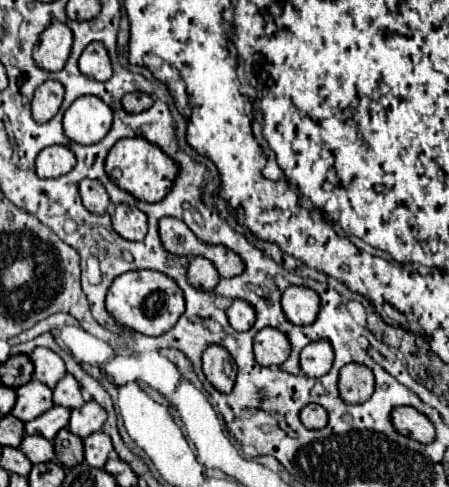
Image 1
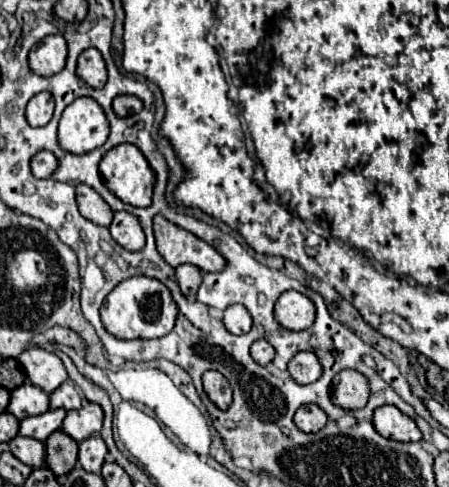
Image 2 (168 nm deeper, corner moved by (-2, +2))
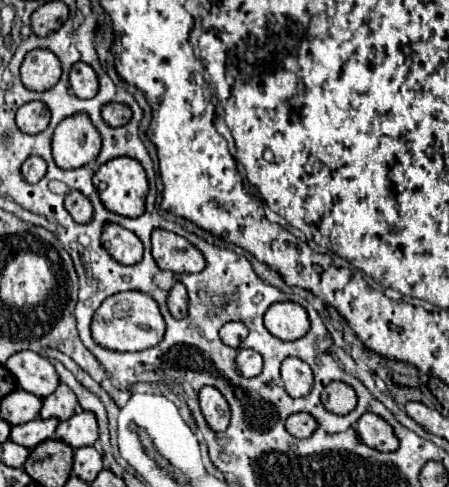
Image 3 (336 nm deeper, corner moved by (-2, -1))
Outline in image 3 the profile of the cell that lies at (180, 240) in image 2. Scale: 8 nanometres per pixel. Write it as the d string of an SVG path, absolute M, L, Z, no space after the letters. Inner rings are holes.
M160 228L152 232L152 256L160 270L170 270L174 274L194 274L202 272L206 266L204 256L186 238Z

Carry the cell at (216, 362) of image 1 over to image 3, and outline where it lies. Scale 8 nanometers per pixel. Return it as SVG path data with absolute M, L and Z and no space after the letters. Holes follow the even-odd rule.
M202 388L198 392L200 410L214 432L224 432L230 424L230 406L226 404L224 396L216 388Z

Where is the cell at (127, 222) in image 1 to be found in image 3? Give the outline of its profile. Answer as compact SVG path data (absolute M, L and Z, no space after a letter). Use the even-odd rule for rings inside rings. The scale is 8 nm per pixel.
M108 224L100 238L102 246L108 250L108 254L120 262L120 264L136 264L142 260L142 242L138 236L118 224Z

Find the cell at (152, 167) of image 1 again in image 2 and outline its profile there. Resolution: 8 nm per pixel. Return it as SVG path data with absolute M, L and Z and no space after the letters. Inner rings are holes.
M132 143L112 147L100 161L100 173L106 187L122 201L134 207L148 207L156 175L142 151Z

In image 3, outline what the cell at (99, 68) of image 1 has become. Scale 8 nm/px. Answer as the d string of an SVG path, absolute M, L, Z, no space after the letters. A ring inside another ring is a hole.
M84 62L74 64L70 70L70 88L78 98L94 98L98 92L98 78L94 70Z

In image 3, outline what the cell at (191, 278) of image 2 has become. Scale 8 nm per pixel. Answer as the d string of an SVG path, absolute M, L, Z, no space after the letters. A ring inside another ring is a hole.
M174 284L174 288L168 294L168 310L176 320L186 318L188 314L188 296L182 284Z

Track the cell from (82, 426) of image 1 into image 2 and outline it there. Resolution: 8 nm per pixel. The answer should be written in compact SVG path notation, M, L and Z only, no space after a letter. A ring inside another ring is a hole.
M86 403L82 409L68 411L62 423L62 431L76 441L84 441L86 437L102 429L102 419L104 419L102 407L96 403Z

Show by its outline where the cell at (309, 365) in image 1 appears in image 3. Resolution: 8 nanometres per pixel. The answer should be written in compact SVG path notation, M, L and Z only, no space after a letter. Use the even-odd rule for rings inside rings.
M284 358L280 366L280 376L284 382L284 390L292 398L302 398L310 392L314 376L306 362L300 358Z

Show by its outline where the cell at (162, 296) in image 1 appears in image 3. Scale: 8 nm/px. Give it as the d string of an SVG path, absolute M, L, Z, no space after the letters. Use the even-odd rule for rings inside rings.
M118 292L118 296L110 296L106 298L100 308L94 312L92 316L92 324L90 324L90 330L92 330L92 338L98 346L106 348L106 350L114 350L114 352L140 352L140 350L146 350L146 348L152 348L156 346L162 336L164 336L164 318L160 314L160 308L158 304L146 296L144 292Z

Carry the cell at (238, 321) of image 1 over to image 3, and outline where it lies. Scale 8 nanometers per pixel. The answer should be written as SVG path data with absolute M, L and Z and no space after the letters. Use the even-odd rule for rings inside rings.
M230 322L230 324L224 324L220 328L220 338L230 348L242 346L242 342L244 342L246 336L248 336L248 330L246 330L246 326L242 322Z

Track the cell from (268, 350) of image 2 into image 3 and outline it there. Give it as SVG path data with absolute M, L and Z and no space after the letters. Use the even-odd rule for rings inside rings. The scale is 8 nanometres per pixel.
M240 348L236 352L236 370L244 376L244 378L254 378L262 372L262 356L254 350L246 350L246 348Z

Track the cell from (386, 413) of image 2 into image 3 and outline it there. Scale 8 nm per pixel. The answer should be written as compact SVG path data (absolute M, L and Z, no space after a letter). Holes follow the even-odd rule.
M366 412L356 422L356 434L362 444L366 444L378 452L394 452L398 448L398 438L394 436L392 428L376 414Z

